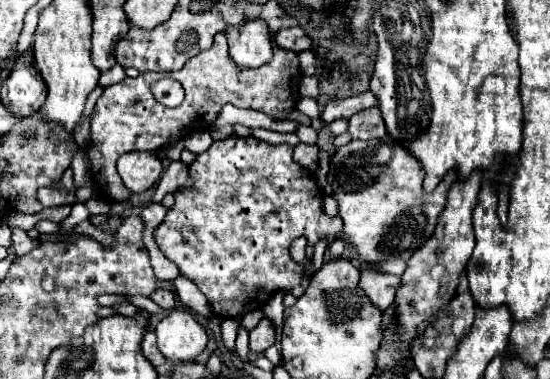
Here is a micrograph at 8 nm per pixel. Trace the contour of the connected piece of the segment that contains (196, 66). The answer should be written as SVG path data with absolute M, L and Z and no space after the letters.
M221 32L215 36L215 42L209 50L203 50L187 60L181 70L169 72L169 78L181 82L185 88L185 100L177 108L159 104L151 94L151 84L159 78L165 78L167 74L145 72L137 78L125 78L119 84L107 86L91 112L91 140L87 148L87 154L91 158L91 180L95 182L97 194L111 202L127 200L129 190L121 186L121 178L115 170L115 162L121 154L173 146L191 132L201 130L201 114L203 128L209 128L225 104L233 104L237 108L255 108L275 120L281 120L289 110L295 108L297 102L297 86L301 78L301 70L297 76L297 68L297 54L275 46L275 54L269 66L255 70L237 70L227 52L225 32Z

